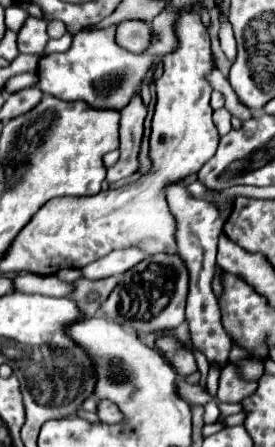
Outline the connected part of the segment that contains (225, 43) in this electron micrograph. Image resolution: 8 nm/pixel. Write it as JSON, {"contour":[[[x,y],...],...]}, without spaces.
{"contour":[[[220,16],[220,46],[222,46],[222,52],[226,54],[226,58],[232,62],[236,58],[236,40],[232,36],[232,28],[230,28],[228,20],[222,16]]]}

